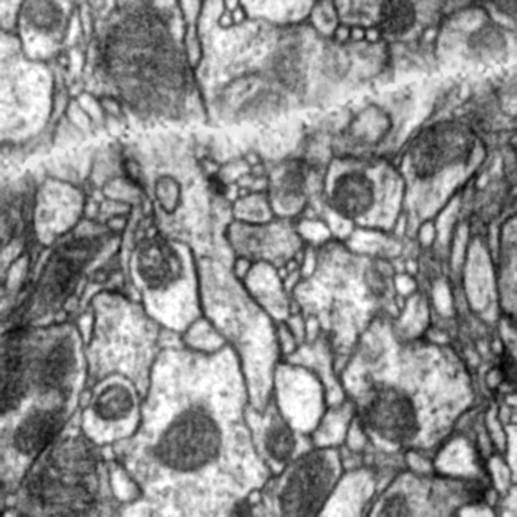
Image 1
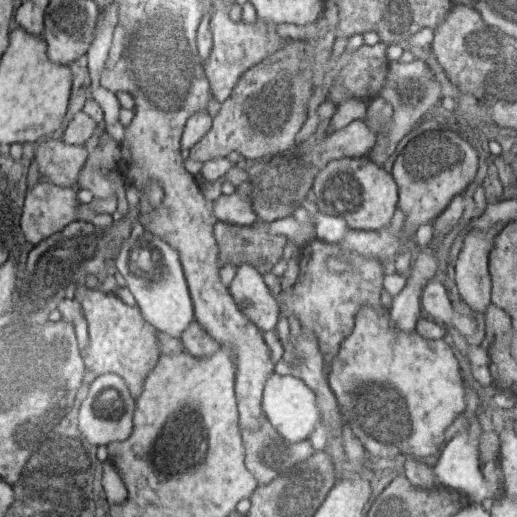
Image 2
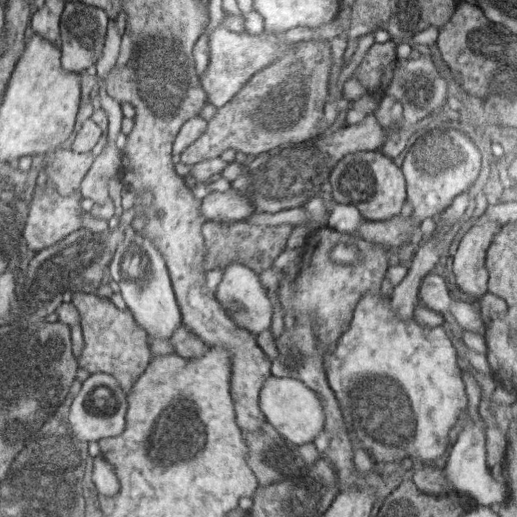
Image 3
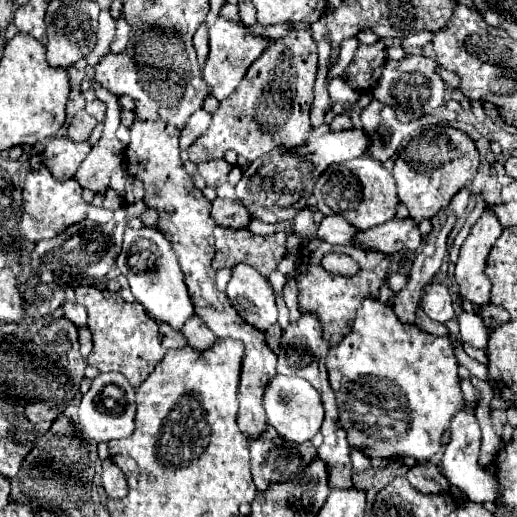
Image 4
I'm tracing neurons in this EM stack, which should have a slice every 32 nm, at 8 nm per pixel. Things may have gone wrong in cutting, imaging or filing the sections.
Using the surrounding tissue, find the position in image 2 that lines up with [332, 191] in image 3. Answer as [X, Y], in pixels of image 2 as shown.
[317, 203]

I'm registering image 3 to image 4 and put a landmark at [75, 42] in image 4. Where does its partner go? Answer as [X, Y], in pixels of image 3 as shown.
[87, 49]

